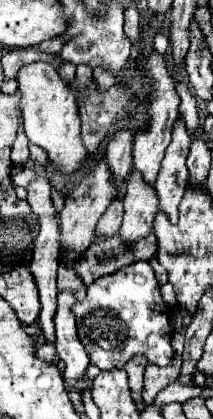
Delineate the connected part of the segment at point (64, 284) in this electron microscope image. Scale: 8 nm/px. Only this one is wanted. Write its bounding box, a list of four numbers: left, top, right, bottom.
[57,266,85,302]

